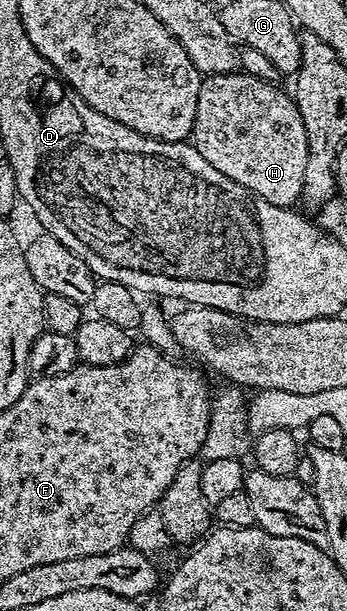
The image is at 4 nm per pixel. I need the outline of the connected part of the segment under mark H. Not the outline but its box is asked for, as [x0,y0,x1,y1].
[192,72,308,207]

